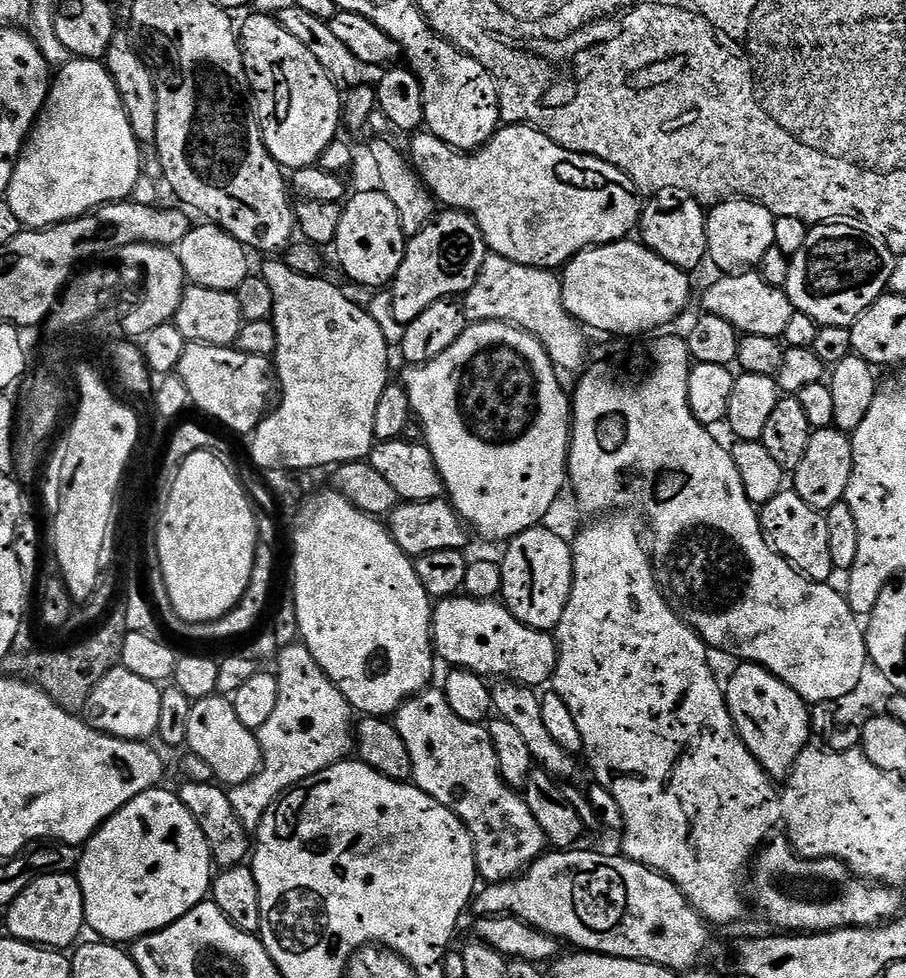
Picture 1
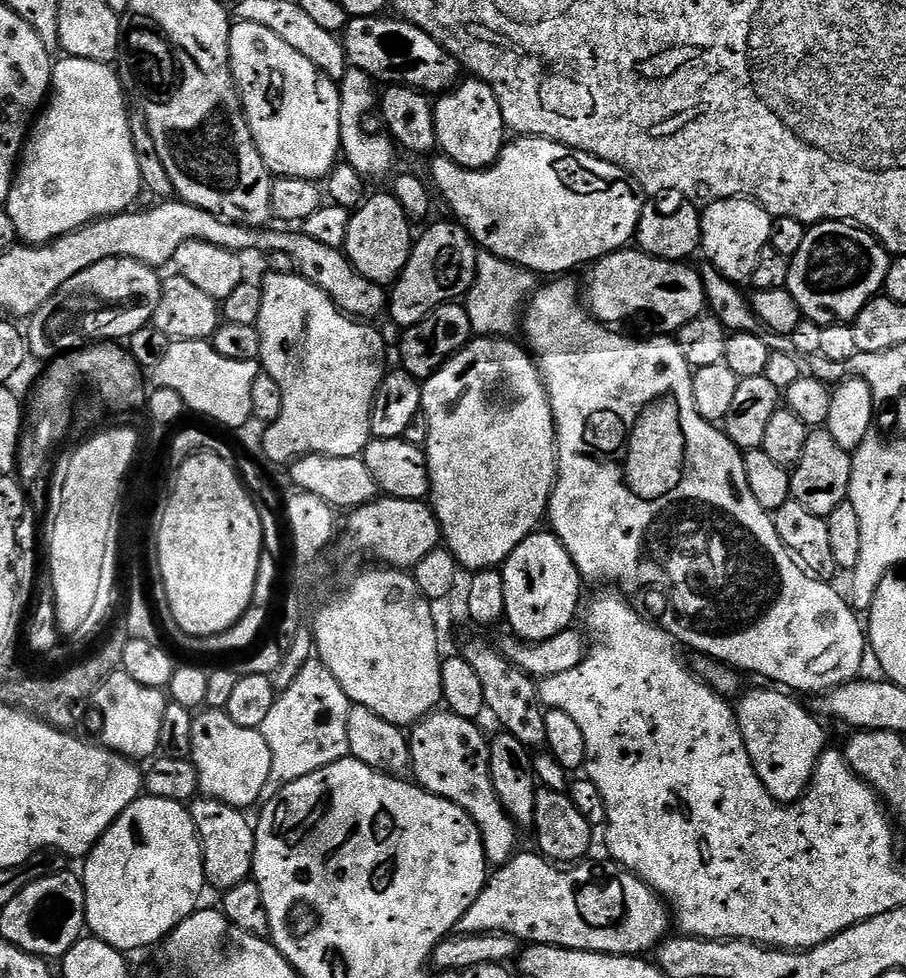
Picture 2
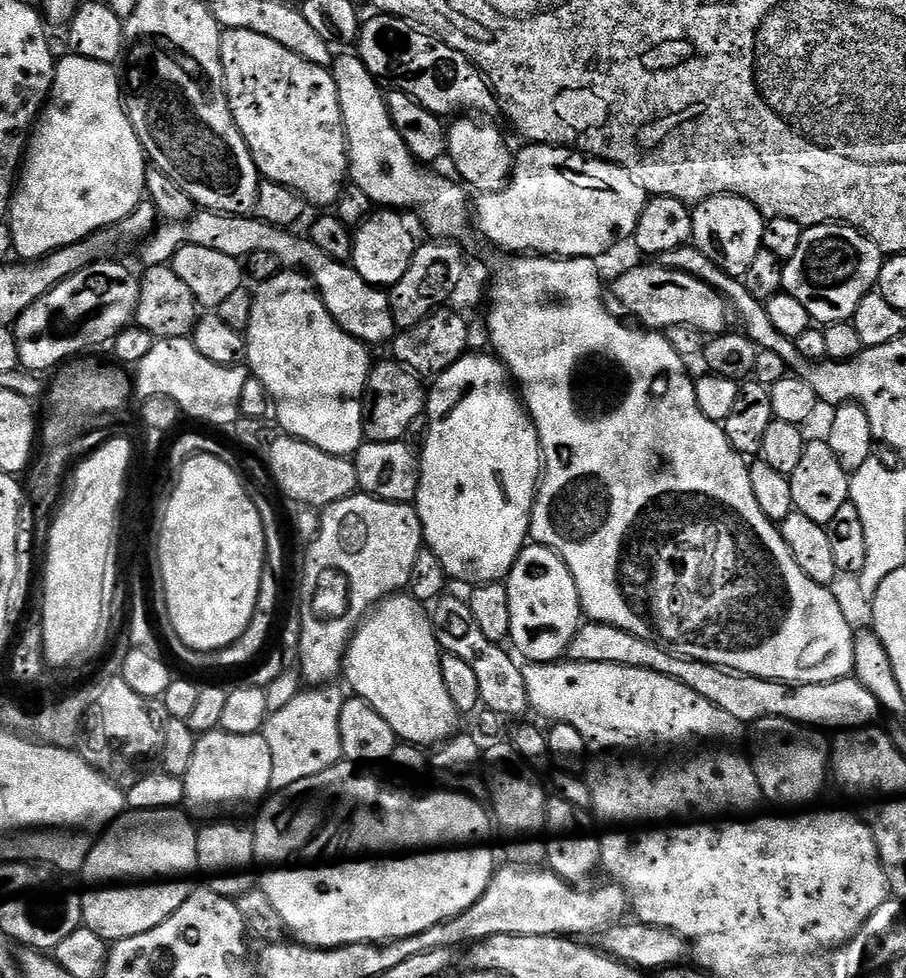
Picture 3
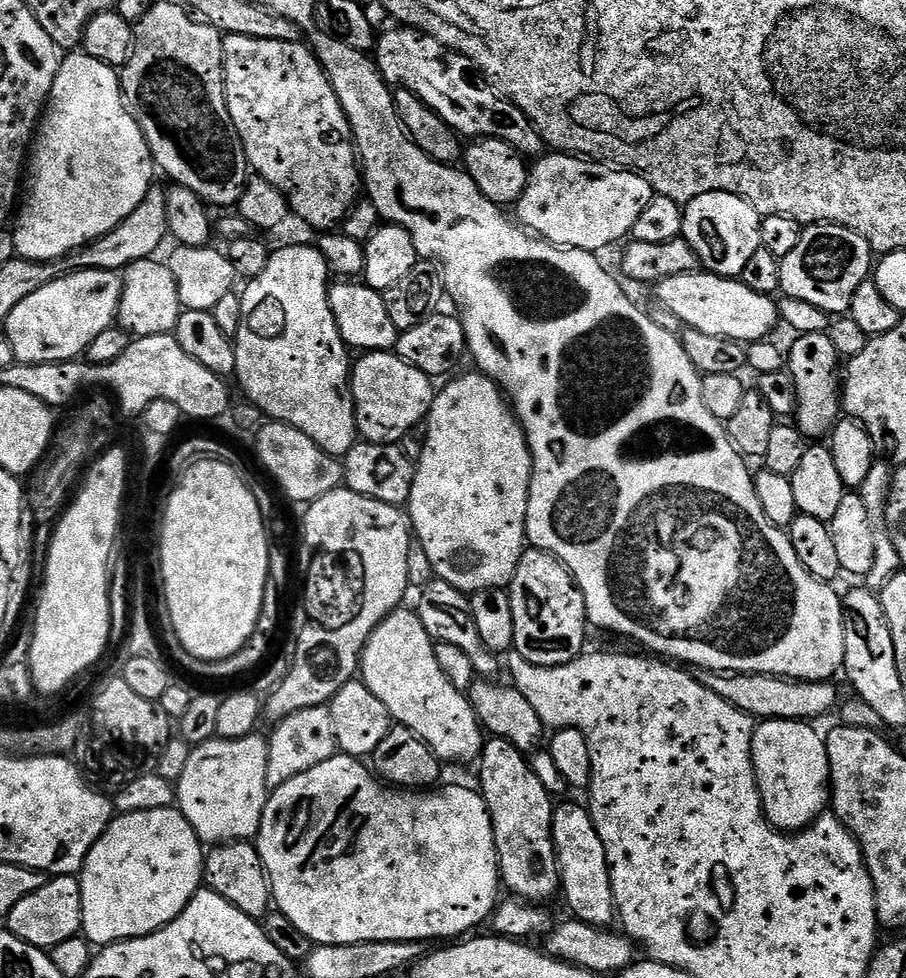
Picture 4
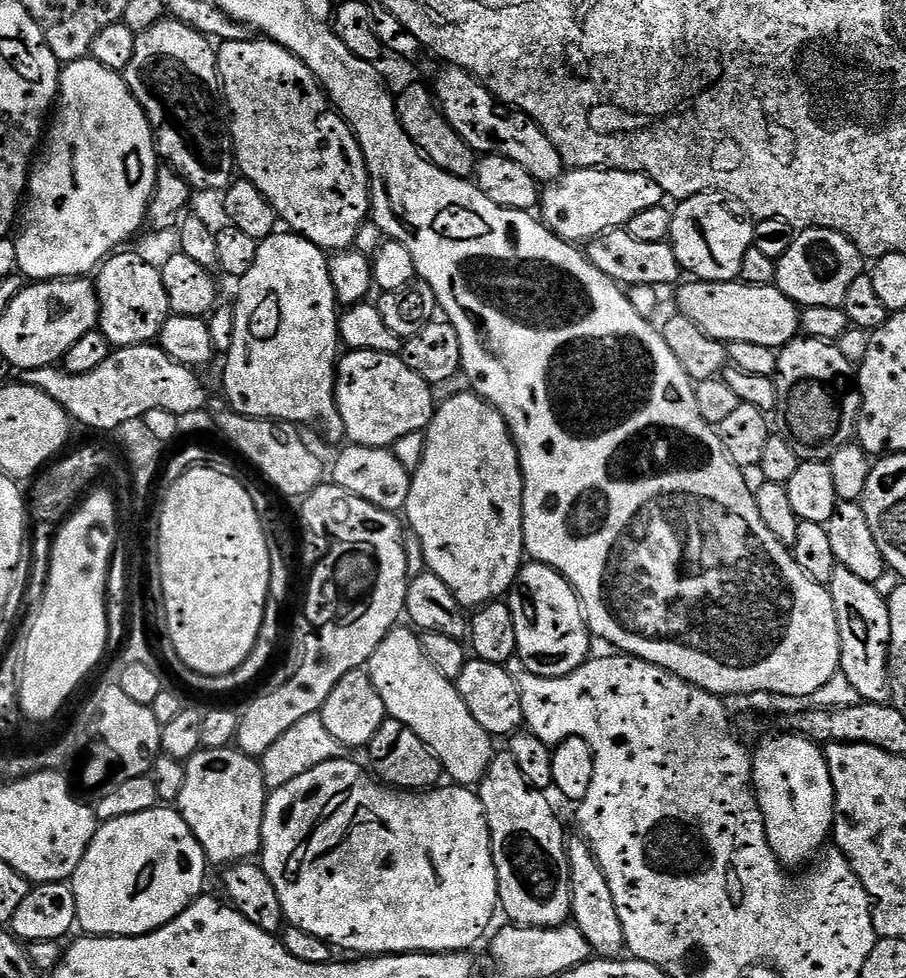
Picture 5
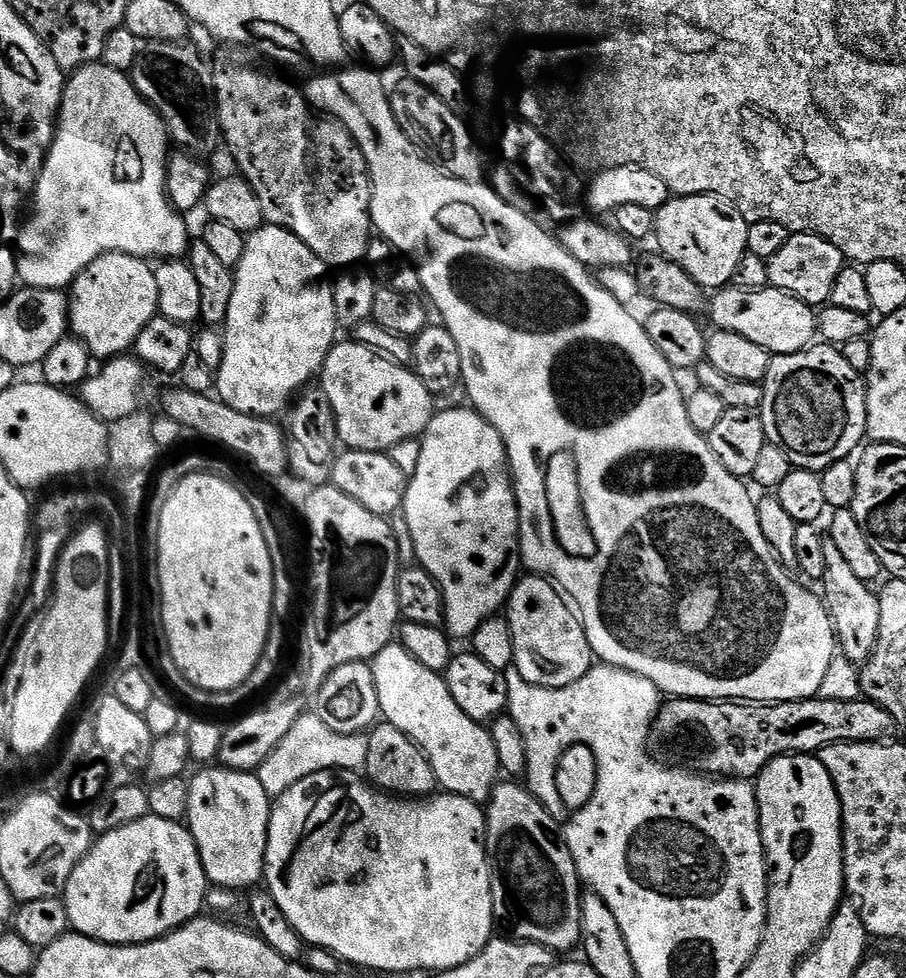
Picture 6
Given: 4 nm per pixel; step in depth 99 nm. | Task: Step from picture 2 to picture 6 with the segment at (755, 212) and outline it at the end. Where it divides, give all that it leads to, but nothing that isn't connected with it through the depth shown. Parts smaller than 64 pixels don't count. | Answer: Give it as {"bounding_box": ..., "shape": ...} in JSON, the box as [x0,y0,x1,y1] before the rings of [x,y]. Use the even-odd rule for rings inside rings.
{"bounding_box":[654,196,749,290],"shape":[[[677,196],[655,209],[654,244],[665,260],[682,266],[706,290],[719,290],[733,283],[738,262],[748,251],[749,222],[736,205],[723,196]]]}

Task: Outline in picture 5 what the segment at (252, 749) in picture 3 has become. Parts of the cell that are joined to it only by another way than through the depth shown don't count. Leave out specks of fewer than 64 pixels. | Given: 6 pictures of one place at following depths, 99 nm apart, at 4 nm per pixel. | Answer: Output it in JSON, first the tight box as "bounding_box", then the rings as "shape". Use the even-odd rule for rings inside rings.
{"bounding_box":[178,746,266,865],"shape":[[[229,746],[204,748],[194,753],[184,769],[186,783],[182,786],[178,811],[198,838],[204,855],[213,865],[251,861],[260,850],[266,803],[264,775],[259,763],[239,748]]]}

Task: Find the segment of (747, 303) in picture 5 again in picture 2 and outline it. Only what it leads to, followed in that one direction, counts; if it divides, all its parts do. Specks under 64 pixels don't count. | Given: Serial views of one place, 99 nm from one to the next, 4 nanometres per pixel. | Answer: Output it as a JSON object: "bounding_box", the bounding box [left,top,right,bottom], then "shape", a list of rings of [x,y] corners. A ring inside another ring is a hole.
{"bounding_box":[586,250,706,334],"shape":[[[639,250],[611,252],[587,269],[586,307],[595,319],[608,326],[620,326],[616,324],[640,316],[642,323],[653,328],[653,333],[675,334],[686,322],[701,316],[706,308],[700,273],[688,266],[675,260],[658,260]]]}

